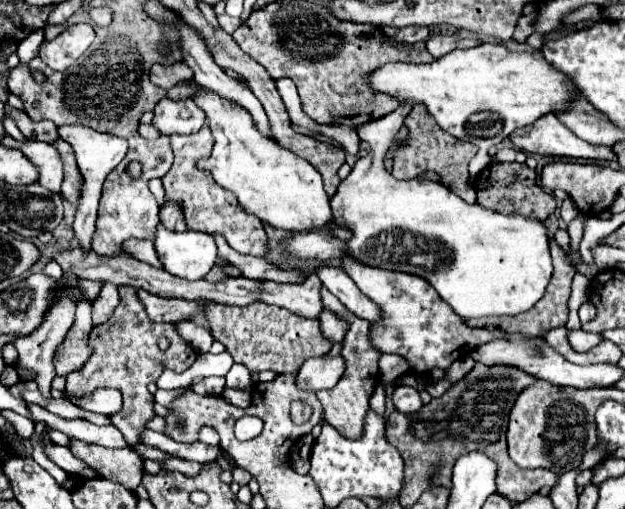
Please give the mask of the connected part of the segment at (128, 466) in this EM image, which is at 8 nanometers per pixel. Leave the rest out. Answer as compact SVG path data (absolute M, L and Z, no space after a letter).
M78 439L70 441L72 453L96 469L104 479L120 483L122 487L136 491L142 477L142 459L130 447L106 449L100 445L84 443Z

